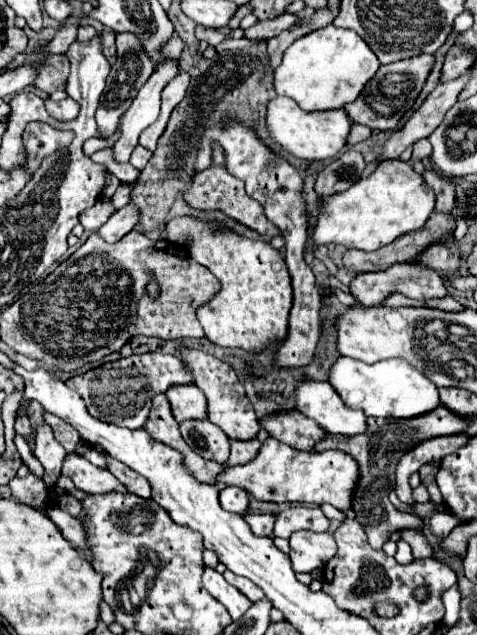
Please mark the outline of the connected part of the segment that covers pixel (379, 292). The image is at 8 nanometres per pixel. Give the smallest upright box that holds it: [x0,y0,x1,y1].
[349,263,447,307]

